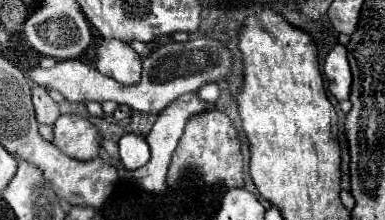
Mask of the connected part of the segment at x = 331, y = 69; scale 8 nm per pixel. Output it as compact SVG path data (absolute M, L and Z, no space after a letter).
M335 46L323 64L325 76L327 76L327 84L329 84L329 92L337 98L337 100L349 100L351 94L351 70L349 70L349 62L347 62L347 54L343 46Z

